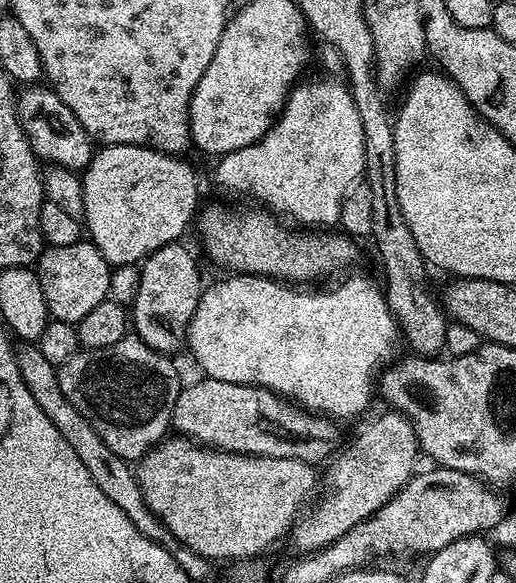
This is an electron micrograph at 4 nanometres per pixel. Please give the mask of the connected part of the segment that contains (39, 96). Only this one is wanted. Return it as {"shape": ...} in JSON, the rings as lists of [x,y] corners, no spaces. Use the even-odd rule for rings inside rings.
{"shape":[[[27,85],[18,92],[17,114],[36,159],[52,167],[64,167],[76,173],[86,171],[93,154],[93,140],[85,133],[85,125],[77,121],[73,109],[57,97],[47,85]]]}

